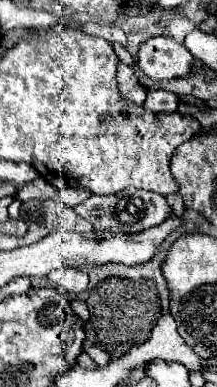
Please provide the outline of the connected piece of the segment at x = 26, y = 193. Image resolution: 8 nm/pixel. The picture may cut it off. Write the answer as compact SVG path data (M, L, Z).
M39 177L35 183L31 185L23 185L21 191L17 191L21 201L31 201L31 199L53 199L57 195L57 189L45 181L43 177Z

